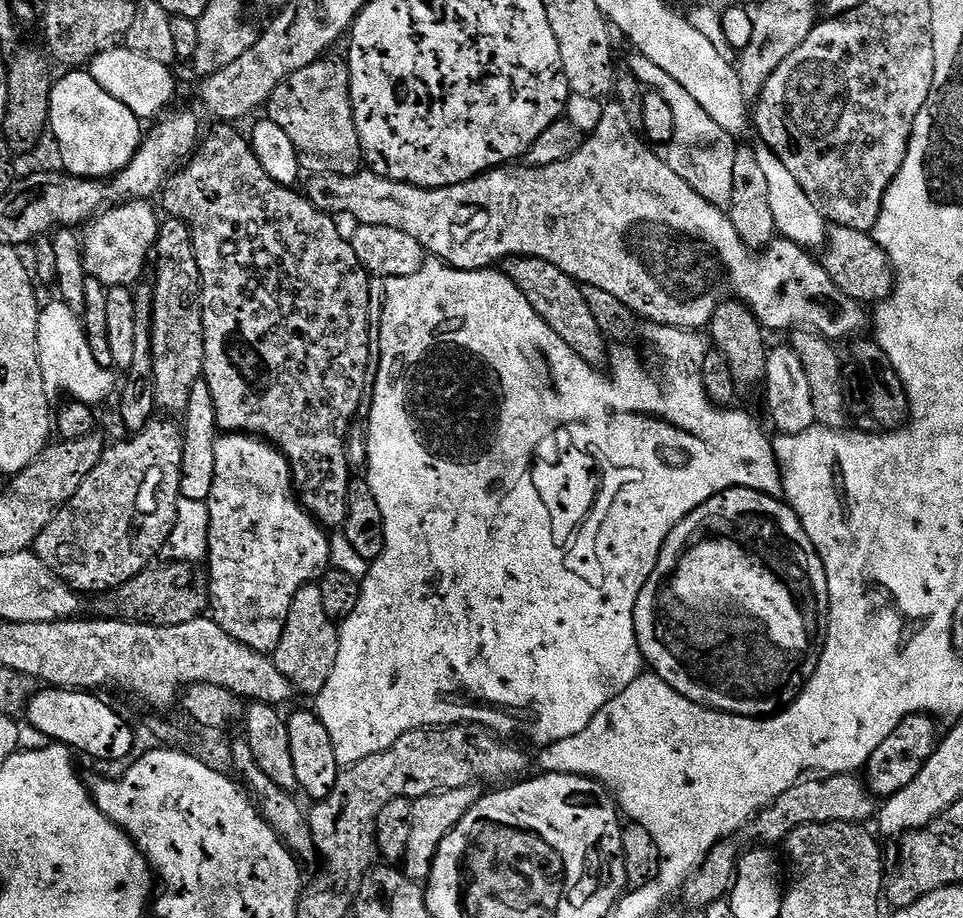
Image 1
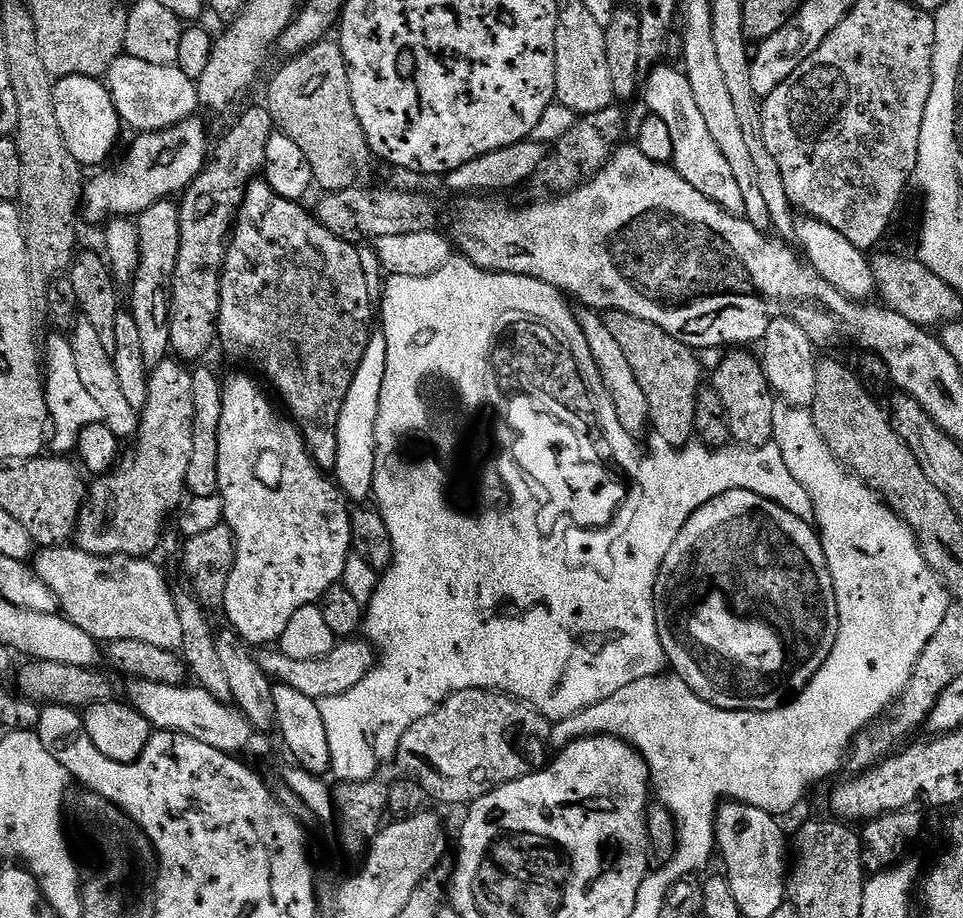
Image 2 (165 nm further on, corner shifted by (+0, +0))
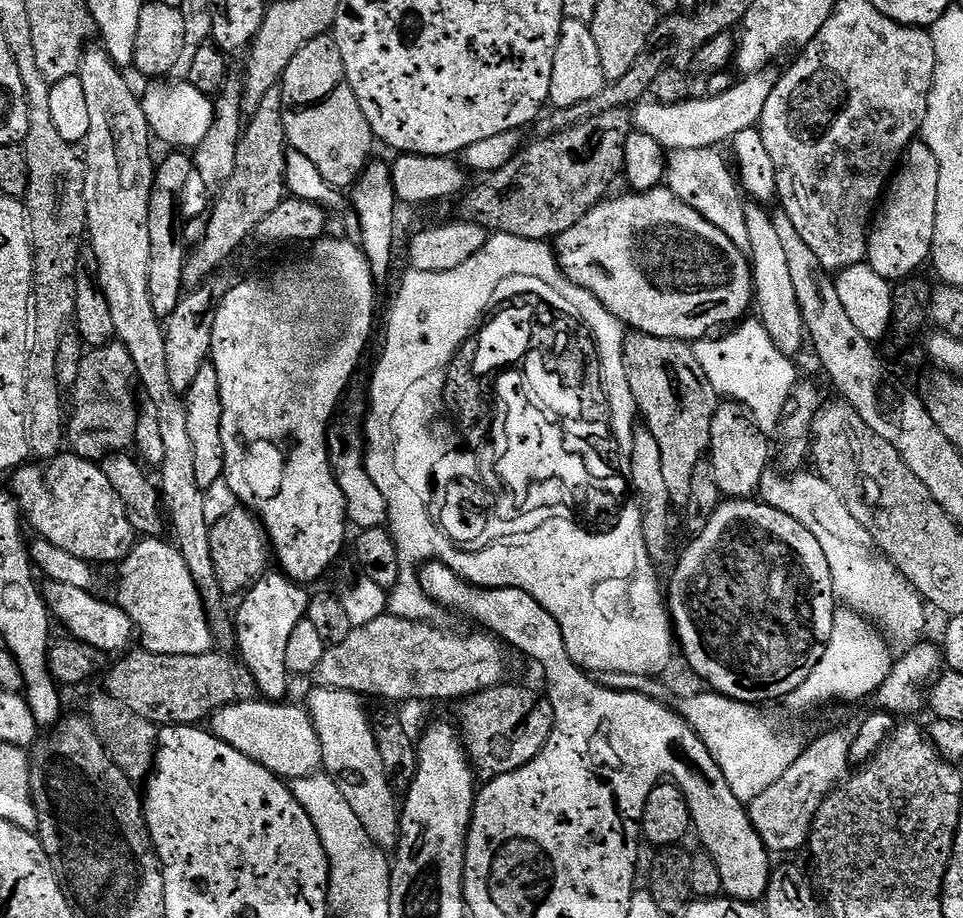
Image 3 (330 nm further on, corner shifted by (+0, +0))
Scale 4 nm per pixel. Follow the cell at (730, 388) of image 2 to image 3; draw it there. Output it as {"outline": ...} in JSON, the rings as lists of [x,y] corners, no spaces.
{"outline":[[[726,400],[719,405],[712,420],[709,453],[723,497],[749,499],[759,491],[761,480],[771,465],[770,442],[769,435],[759,430],[752,416],[741,404]]]}

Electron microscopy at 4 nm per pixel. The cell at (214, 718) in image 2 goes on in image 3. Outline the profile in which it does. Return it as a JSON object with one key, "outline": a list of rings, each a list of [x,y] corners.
{"outline":[[[255,699],[241,700],[238,704],[219,708],[210,718],[210,731],[213,736],[217,736],[222,742],[234,746],[234,750],[246,754],[246,758],[266,766],[285,782],[291,782],[303,776],[311,776],[322,764],[316,728],[312,724],[312,717],[308,715],[303,707],[286,705],[287,703],[284,702]]]}

